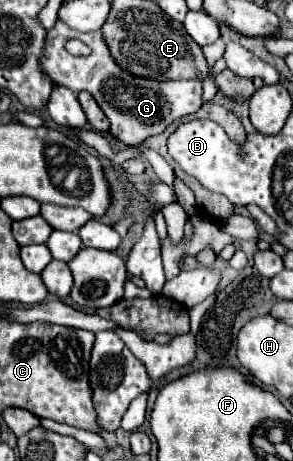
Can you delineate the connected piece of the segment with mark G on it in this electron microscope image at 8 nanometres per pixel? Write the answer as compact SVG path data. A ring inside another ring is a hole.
M62 21L56 23L52 31L48 31L44 51L40 55L40 69L52 79L54 85L62 85L72 89L74 93L88 91L110 119L110 133L122 141L124 145L136 145L152 135L160 135L164 127L168 127L174 119L196 113L202 105L202 83L200 81L152 81L128 75L122 71L102 39L102 33L78 33L66 27ZM68 39L80 39L86 43L92 53L88 57L74 57L66 51ZM110 91L110 99L108 99Z

